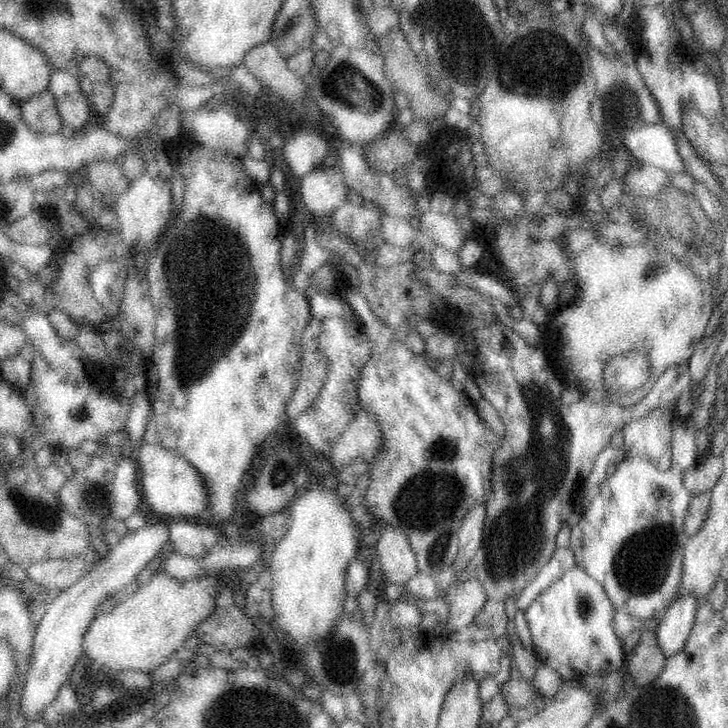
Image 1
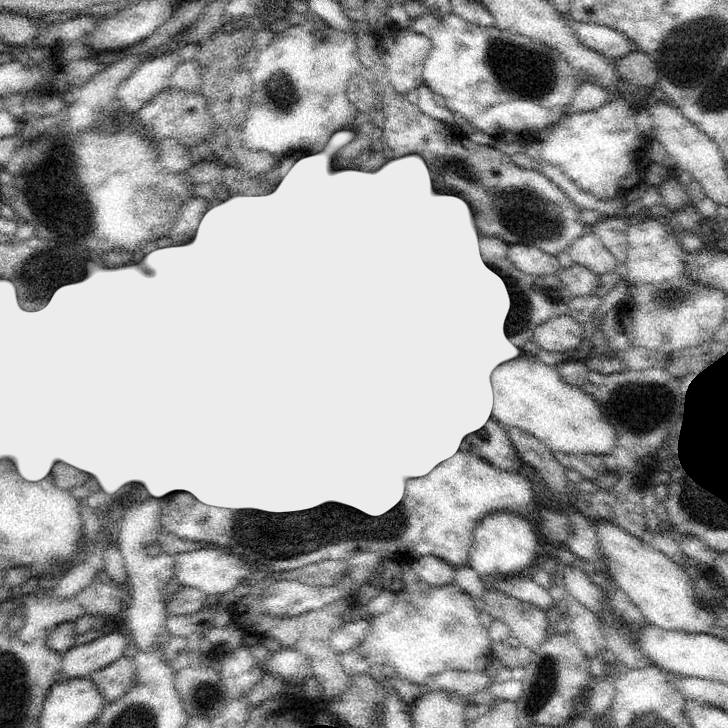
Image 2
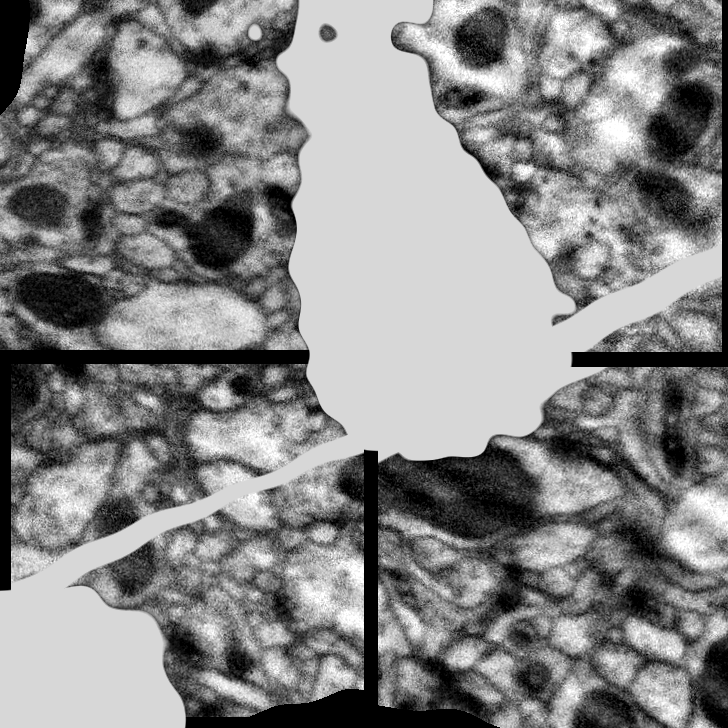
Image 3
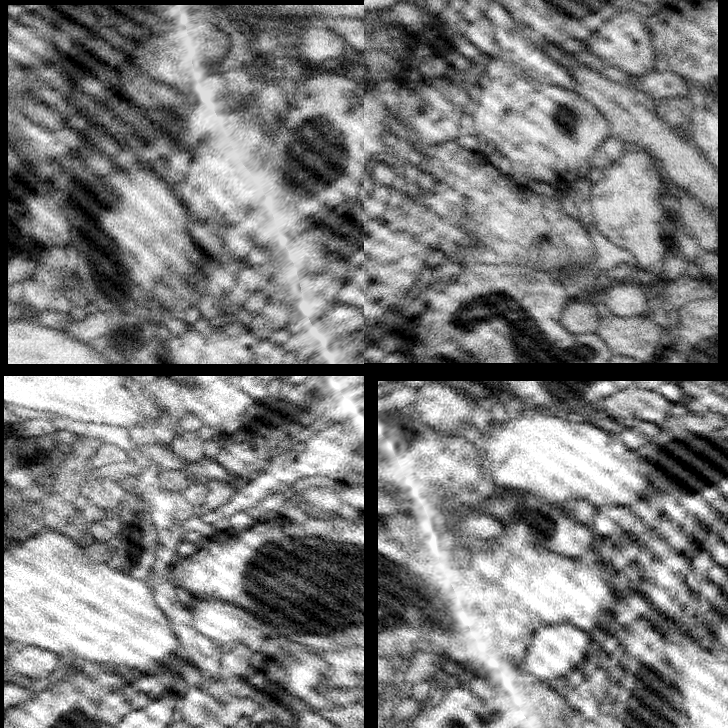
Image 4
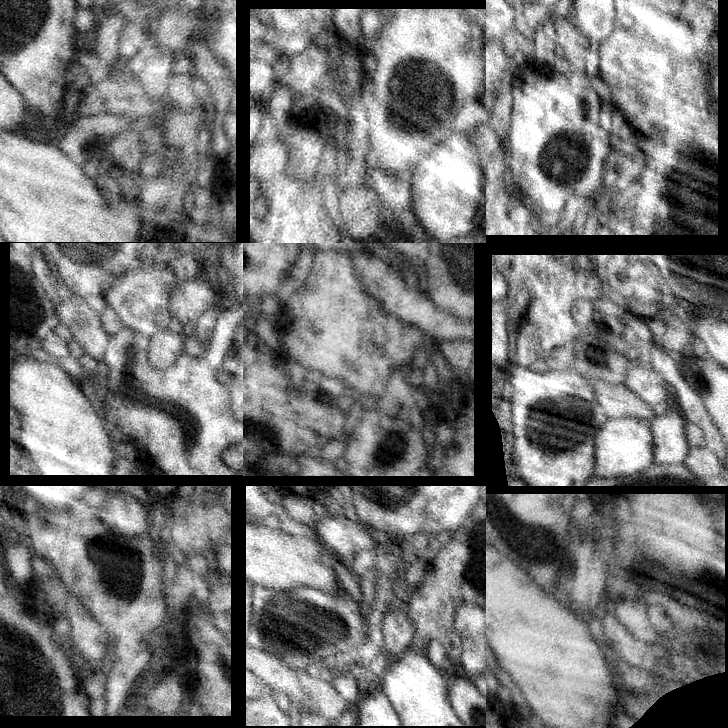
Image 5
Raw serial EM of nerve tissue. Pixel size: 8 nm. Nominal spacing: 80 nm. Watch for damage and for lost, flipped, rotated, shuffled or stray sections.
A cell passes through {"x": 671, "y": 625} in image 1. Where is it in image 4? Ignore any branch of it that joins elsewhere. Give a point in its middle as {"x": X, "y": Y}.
{"x": 658, "y": 85}

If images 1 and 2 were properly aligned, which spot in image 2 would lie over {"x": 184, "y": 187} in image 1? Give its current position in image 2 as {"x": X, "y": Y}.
{"x": 202, "y": 543}

